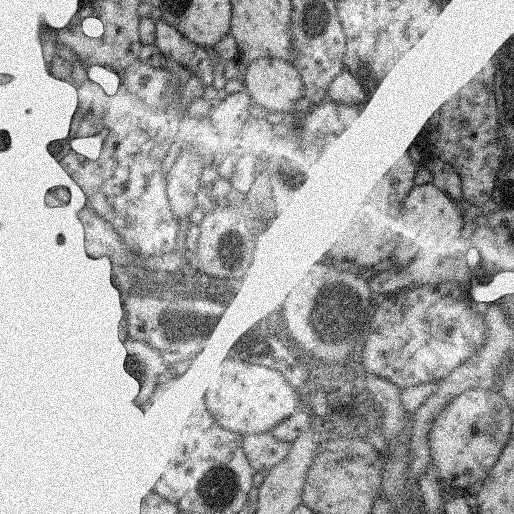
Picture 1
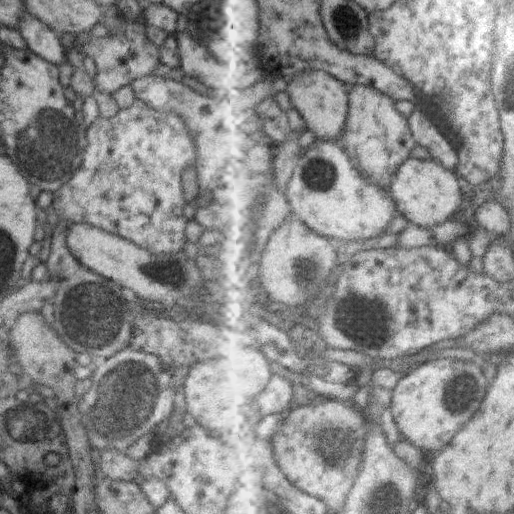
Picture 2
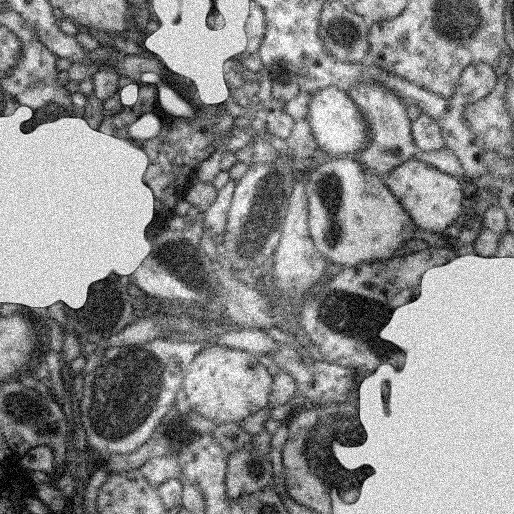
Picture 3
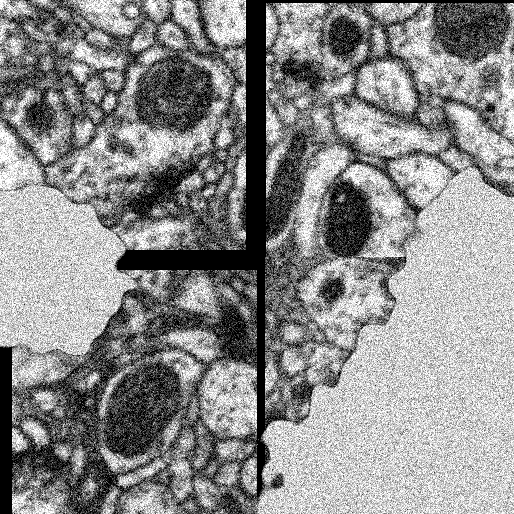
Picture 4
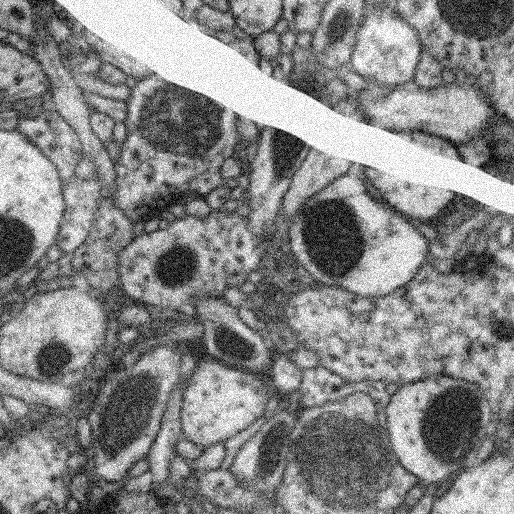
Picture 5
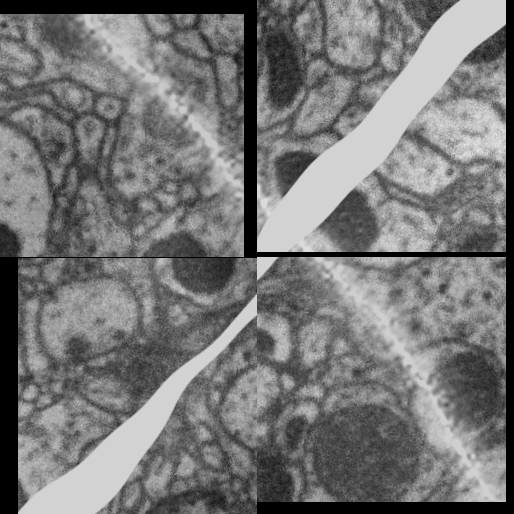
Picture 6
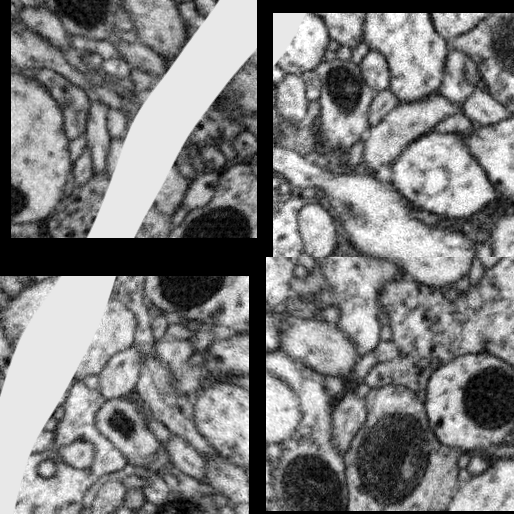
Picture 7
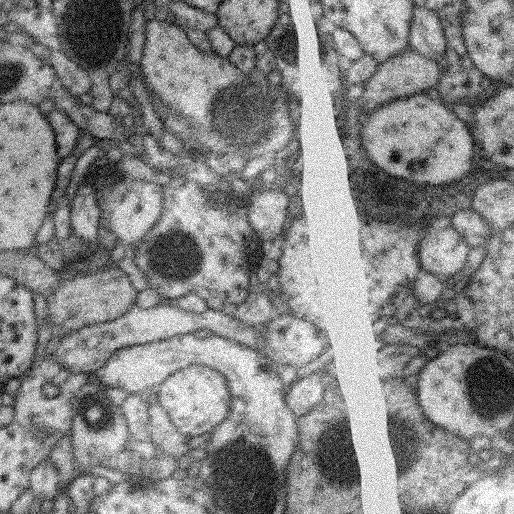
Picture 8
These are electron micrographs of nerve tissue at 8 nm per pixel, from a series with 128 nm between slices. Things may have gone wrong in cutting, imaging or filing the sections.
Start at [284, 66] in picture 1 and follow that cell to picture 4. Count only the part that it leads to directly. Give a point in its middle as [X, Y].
[368, 131]

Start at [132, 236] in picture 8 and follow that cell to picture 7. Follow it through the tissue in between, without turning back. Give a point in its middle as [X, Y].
[202, 189]

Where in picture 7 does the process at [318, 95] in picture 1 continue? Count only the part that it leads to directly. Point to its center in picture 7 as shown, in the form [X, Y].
[374, 67]

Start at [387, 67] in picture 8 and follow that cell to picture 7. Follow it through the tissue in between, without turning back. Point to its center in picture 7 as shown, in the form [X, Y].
[408, 122]

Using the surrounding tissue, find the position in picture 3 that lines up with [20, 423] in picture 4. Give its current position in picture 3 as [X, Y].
[8, 411]

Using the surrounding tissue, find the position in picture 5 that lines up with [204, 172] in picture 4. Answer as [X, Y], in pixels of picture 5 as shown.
[207, 197]

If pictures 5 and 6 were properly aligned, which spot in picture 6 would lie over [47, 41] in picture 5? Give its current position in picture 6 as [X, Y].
[33, 25]

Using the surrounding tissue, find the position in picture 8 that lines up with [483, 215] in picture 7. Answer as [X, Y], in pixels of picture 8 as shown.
[468, 188]

